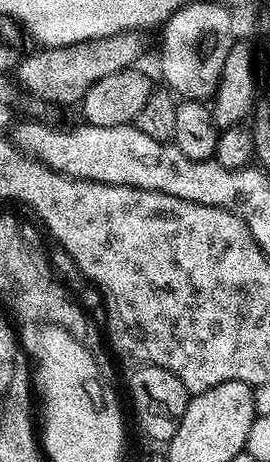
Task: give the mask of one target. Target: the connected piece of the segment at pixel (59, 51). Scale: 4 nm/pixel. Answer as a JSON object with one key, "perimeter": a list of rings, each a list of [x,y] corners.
{"perimeter":[[[122,30],[119,34],[105,36],[104,38],[90,38],[84,42],[74,42],[68,46],[49,46],[36,49],[36,54],[28,53],[17,67],[17,82],[20,87],[25,86],[29,93],[37,94],[49,102],[57,102],[61,106],[71,106],[82,103],[85,92],[101,80],[101,76],[113,76],[113,72],[130,70],[136,65],[139,53],[143,50],[143,42],[134,30]]]}

